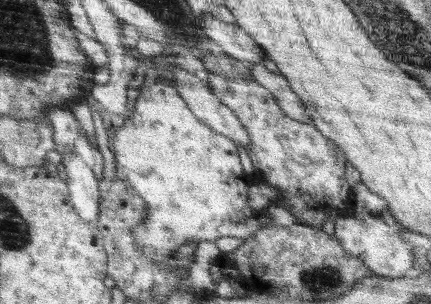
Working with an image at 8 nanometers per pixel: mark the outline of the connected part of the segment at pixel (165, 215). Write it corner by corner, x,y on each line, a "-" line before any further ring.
163,78
151,86
143,83
133,89
134,111
124,119
122,126
116,128
113,138
115,177
128,182
149,208
146,220
133,230
135,243
141,247
144,256
150,257
163,269
170,269
166,260
186,241
216,241
222,237
245,240
274,225
267,215
252,213
248,183
244,181
246,175
234,142
199,120
178,93
175,85

